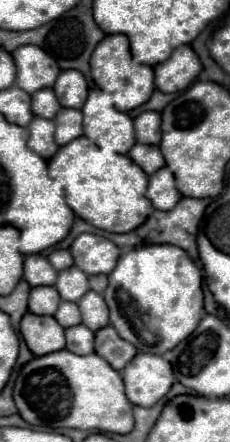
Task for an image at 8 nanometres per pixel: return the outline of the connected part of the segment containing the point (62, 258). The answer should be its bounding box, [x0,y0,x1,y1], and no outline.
[48,249,74,271]

